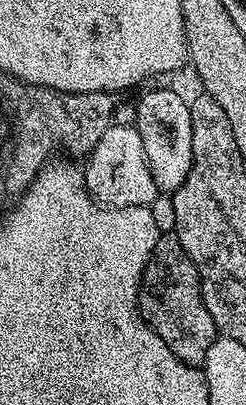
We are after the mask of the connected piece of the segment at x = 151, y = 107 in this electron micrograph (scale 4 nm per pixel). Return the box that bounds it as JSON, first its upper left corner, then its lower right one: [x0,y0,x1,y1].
[135,90,191,196]

